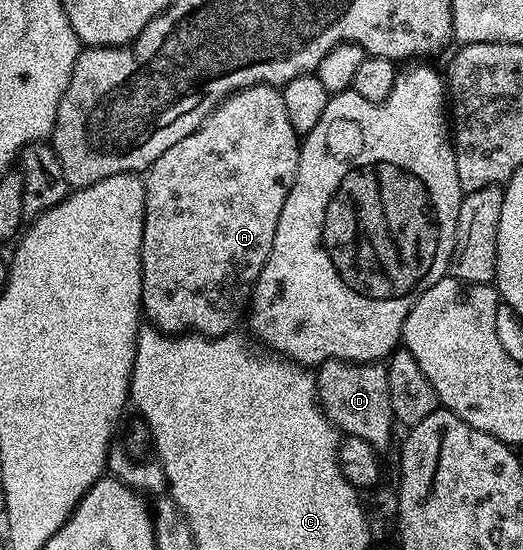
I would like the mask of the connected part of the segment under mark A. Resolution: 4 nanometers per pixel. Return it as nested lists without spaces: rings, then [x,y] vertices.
[[[255,83],[252,86],[241,87],[239,90],[232,91],[231,94],[224,96],[217,103],[215,109],[211,111],[202,121],[202,125],[194,133],[190,133],[190,137],[182,137],[182,141],[178,141],[178,145],[170,145],[170,149],[166,149],[166,153],[162,153],[162,157],[158,157],[158,161],[154,161],[151,167],[147,168],[146,180],[144,188],[146,189],[146,205],[144,206],[144,232],[142,233],[142,249],[140,250],[140,271],[144,275],[142,277],[142,311],[145,316],[148,315],[153,324],[159,328],[168,331],[180,331],[183,329],[193,329],[204,337],[215,337],[218,335],[229,334],[233,330],[232,327],[240,319],[240,314],[245,314],[246,308],[249,306],[252,297],[252,288],[256,286],[256,279],[262,273],[262,269],[266,265],[266,257],[270,257],[270,245],[274,245],[274,233],[278,229],[278,217],[282,213],[282,205],[286,205],[286,197],[290,193],[290,189],[294,185],[294,177],[298,173],[298,165],[300,164],[300,145],[301,140],[296,134],[294,125],[290,125],[290,117],[286,117],[286,105],[284,104],[284,96],[275,86],[266,83]]]

